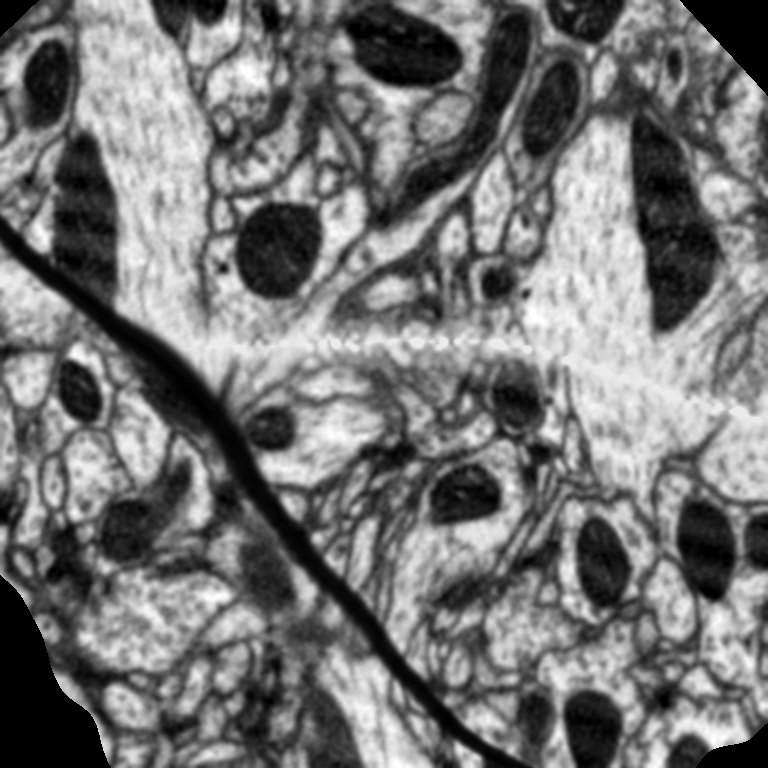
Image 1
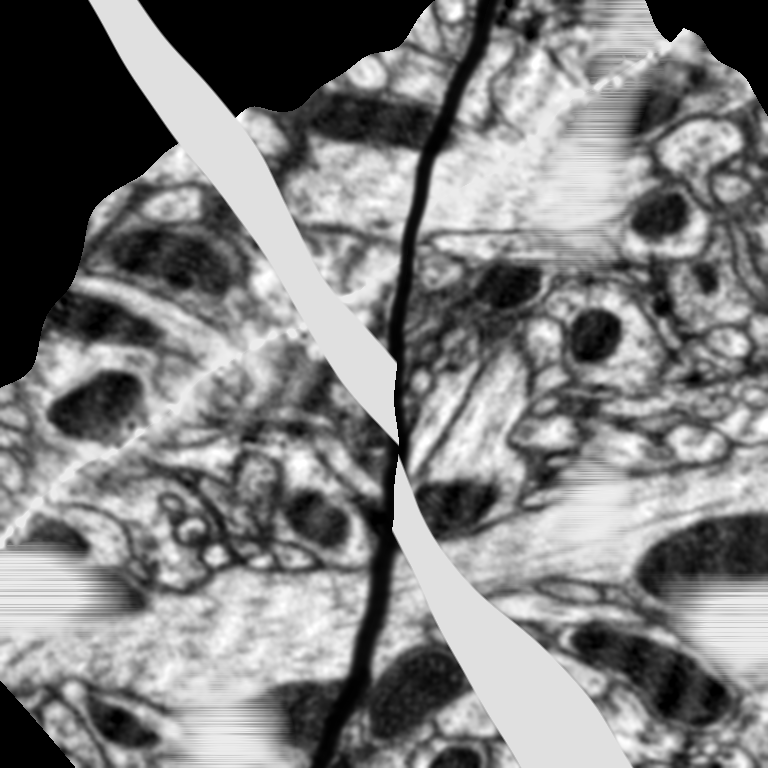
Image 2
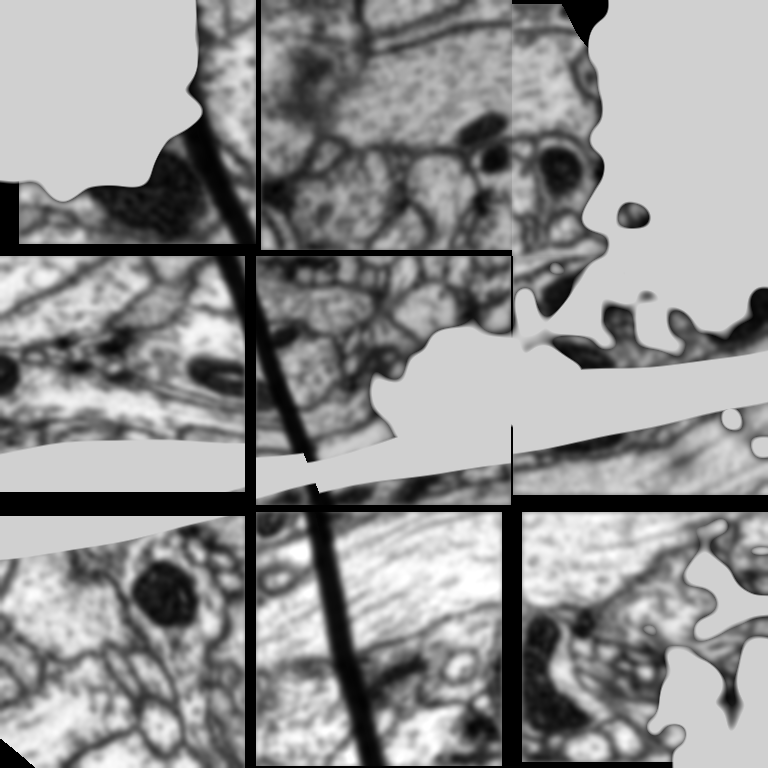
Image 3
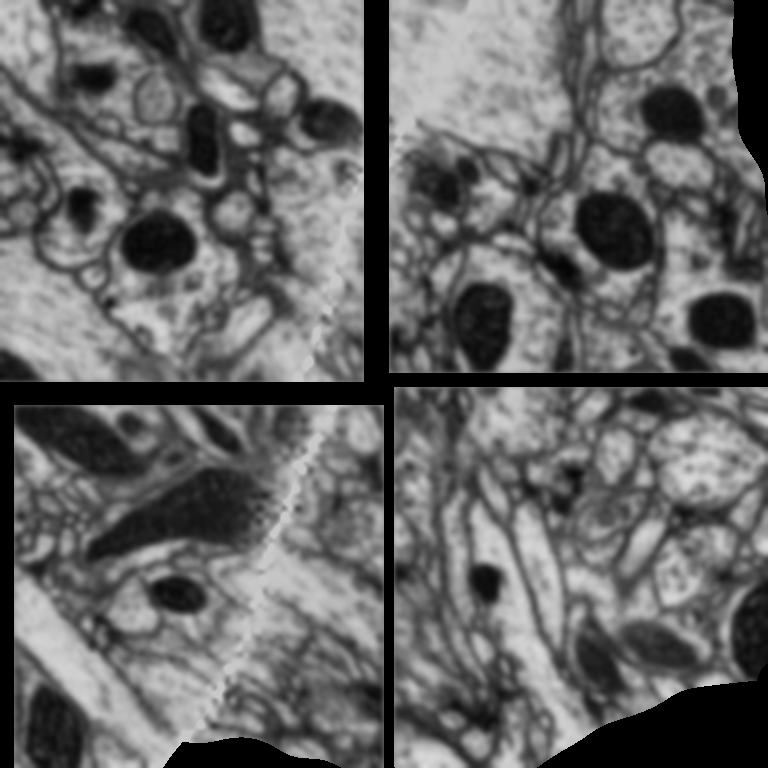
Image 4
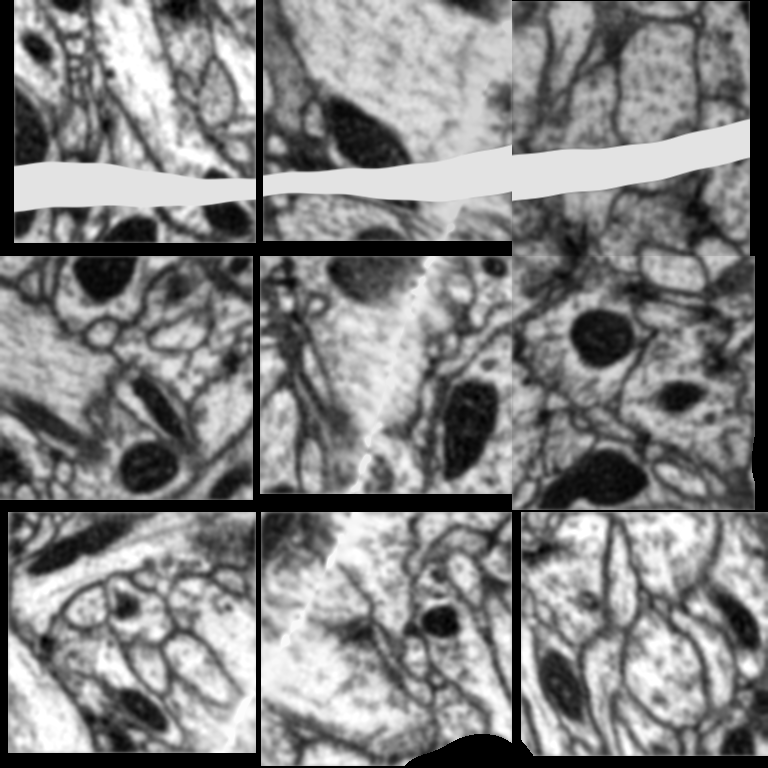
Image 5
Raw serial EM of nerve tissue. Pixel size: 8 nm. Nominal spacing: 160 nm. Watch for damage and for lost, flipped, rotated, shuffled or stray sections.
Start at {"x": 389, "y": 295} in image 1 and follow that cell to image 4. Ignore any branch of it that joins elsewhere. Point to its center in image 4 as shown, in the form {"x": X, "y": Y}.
{"x": 232, "y": 211}

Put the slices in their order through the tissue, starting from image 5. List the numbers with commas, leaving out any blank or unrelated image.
5, 4, 1, 2, 3

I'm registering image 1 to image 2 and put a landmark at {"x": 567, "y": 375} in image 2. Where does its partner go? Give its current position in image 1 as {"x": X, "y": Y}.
{"x": 435, "y": 481}

